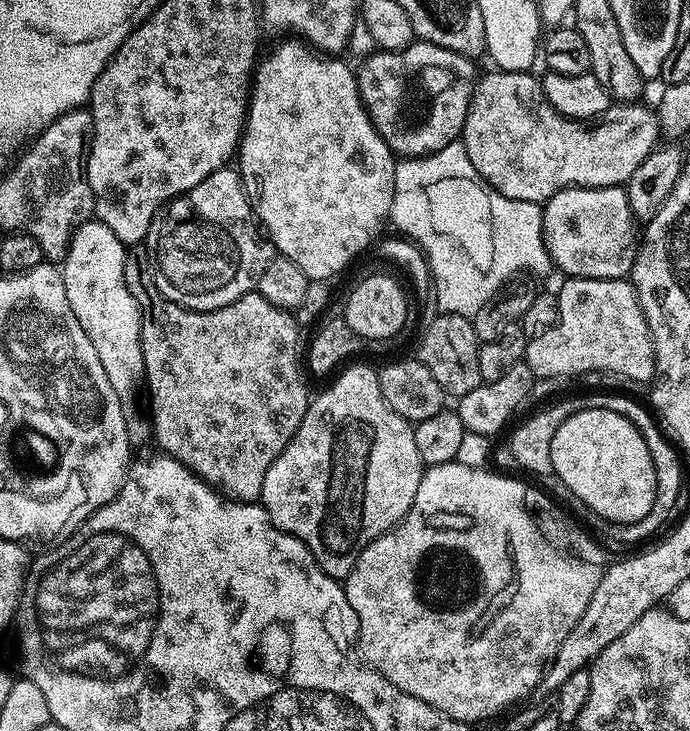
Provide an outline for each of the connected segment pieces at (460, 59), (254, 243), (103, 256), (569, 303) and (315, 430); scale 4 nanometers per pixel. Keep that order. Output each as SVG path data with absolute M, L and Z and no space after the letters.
M417 39L401 52L378 50L365 60L356 72L360 97L372 125L393 154L400 158L428 156L461 139L478 79L469 57Z
M232 166L218 169L210 174L210 178L198 182L198 186L183 192L156 211L148 231L150 243L146 252L156 275L158 290L170 302L181 304L183 308L193 308L195 312L209 312L242 298L259 285L260 276L274 258L271 243L265 242L262 236L260 241L259 235L261 233L248 204L248 195L244 193L239 171Z
M93 218L76 229L68 247L68 253L62 261L66 298L70 298L70 310L74 310L74 318L78 318L78 326L86 330L86 338L90 338L90 346L98 353L98 362L102 362L102 370L106 370L106 378L110 378L110 386L114 386L114 394L118 394L121 404L128 406L136 396L136 387L141 387L144 376L144 359L140 345L140 307L134 302L134 294L126 286L124 273L124 257L126 245L114 238L110 226Z
M574 276L563 281L565 284L558 291L560 309L556 325L550 330L546 330L541 336L533 336L529 339L526 350L524 351L523 363L530 366L530 370L541 380L549 382L555 381L555 376L580 376L583 377L589 372L601 372L602 370L614 370L614 374L626 374L626 378L634 378L641 386L647 385L656 374L656 348L652 345L652 331L646 320L646 314L640 305L640 299L636 296L636 290L627 279L623 280L599 280L598 278L582 278Z
M355 364L348 366L353 366L353 368L345 367L335 377L337 380L325 392L320 392L317 396L315 393L311 397L306 414L302 418L294 438L290 438L290 442L284 447L282 454L278 454L278 458L274 458L270 470L266 470L266 482L262 482L262 494L259 499L266 514L270 514L274 526L278 526L286 534L301 540L307 546L308 551L314 554L314 558L322 566L322 570L341 582L350 574L350 570L354 570L354 562L358 558L358 554L362 554L362 550L366 550L366 546L370 546L370 542L374 542L379 536L386 534L403 520L414 502L414 494L418 494L418 486L422 482L426 467L418 454L418 445L414 442L413 425L394 410L390 410L386 398L382 398L379 371L375 367L372 369L368 364Z

